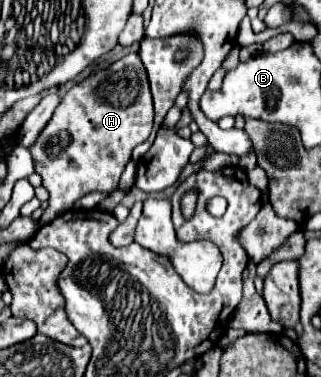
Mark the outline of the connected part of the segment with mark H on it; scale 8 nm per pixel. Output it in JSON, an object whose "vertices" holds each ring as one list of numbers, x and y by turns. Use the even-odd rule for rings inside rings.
{"vertices":[[128,54,116,60,112,66,88,76,80,84,76,84,68,94,62,98,58,108,54,110,50,122,44,126,36,142,28,148,34,160,34,172,42,176,42,186,50,192,48,208,44,210,40,224,48,224,66,210,74,206,76,200,90,192,112,192,120,184,120,176,130,162,134,146,150,136,154,122,154,108,152,108,152,94,146,78,146,70,136,54]]}

